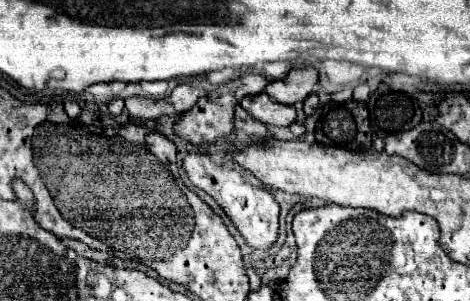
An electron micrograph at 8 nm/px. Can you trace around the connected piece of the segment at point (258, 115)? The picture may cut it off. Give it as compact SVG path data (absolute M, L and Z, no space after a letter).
M260 92L258 96L248 96L240 100L240 106L250 112L256 120L270 126L290 126L296 120L296 108L278 104L272 100L266 92Z

